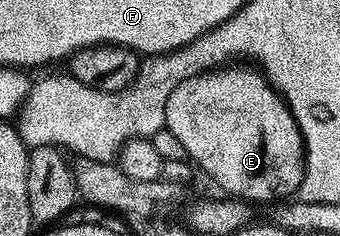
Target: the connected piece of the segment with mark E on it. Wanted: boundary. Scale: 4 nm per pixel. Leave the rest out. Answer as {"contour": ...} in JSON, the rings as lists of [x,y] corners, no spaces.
{"contour":[[[231,63],[226,67],[216,67],[209,73],[198,73],[189,79],[185,79],[185,83],[177,83],[177,87],[173,87],[173,91],[169,95],[169,99],[165,103],[165,119],[167,120],[166,128],[173,135],[177,135],[181,147],[185,147],[188,158],[201,170],[207,177],[211,177],[211,181],[215,185],[220,185],[224,194],[230,195],[235,199],[242,199],[248,203],[256,203],[255,201],[267,201],[266,203],[274,203],[298,194],[299,185],[303,182],[303,166],[305,164],[305,150],[303,148],[303,136],[297,127],[295,117],[291,114],[291,108],[288,107],[286,101],[279,96],[277,90],[271,86],[271,82],[267,80],[262,72],[254,73],[251,69],[246,69],[246,64]]]}

